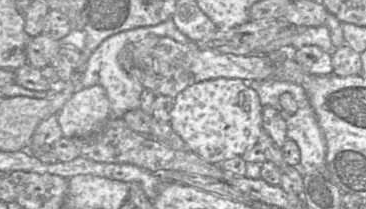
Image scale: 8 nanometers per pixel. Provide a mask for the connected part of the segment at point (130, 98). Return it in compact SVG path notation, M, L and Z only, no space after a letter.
M170 18L154 26L138 27L108 37L90 55L86 62L85 71L81 77L81 86L78 88L88 88L95 85L102 86L110 104L110 118L122 118L126 112L138 109L141 106L140 98L145 88L137 79L123 69L119 62L119 51L126 44L139 41L146 36L168 37L179 43L187 43L190 41Z

